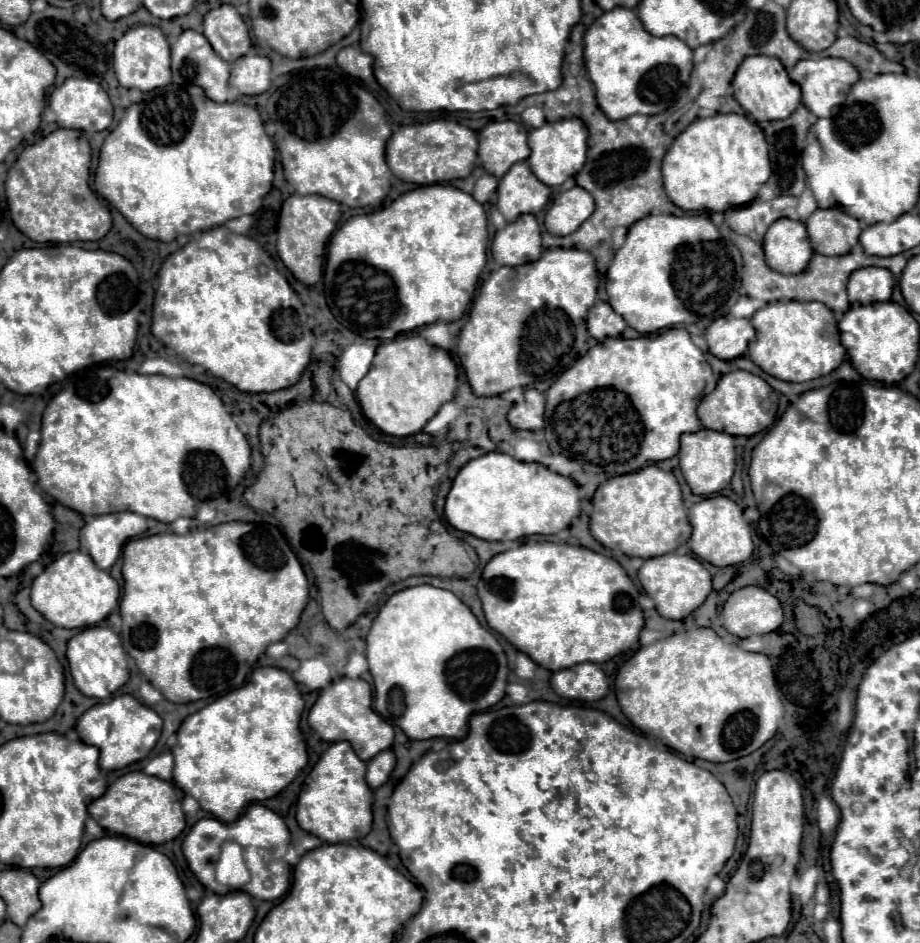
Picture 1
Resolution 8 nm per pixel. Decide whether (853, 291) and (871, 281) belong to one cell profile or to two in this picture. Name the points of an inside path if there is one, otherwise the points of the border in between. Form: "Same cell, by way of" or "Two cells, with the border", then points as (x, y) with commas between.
Same cell, by way of (857, 277)

